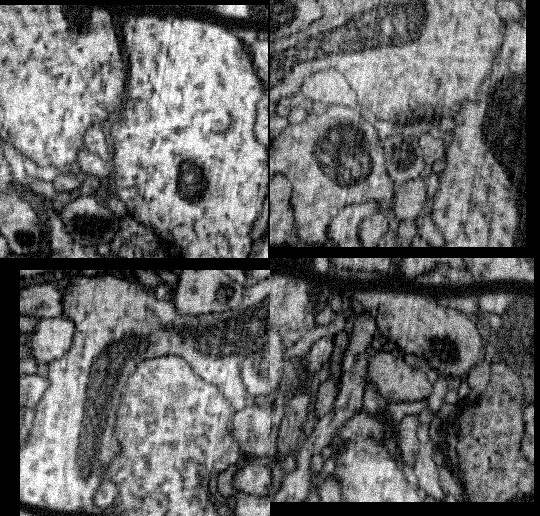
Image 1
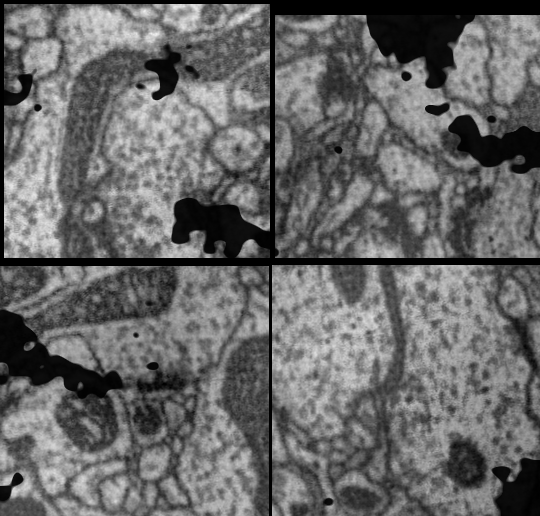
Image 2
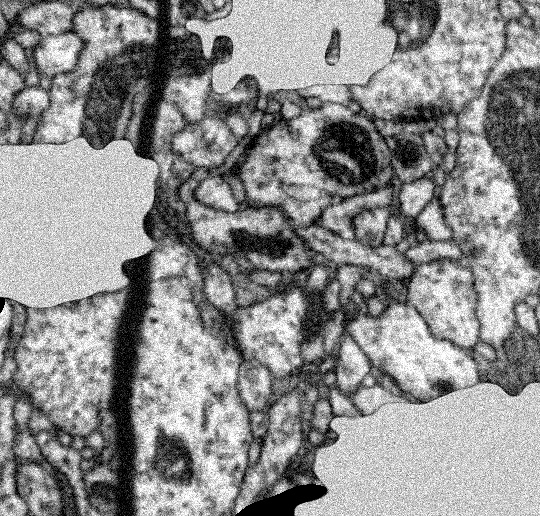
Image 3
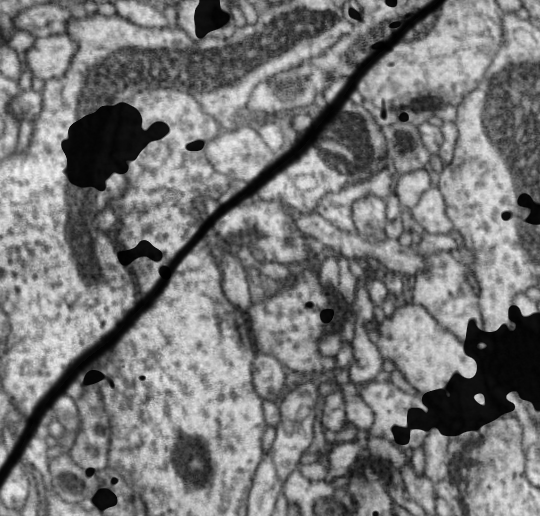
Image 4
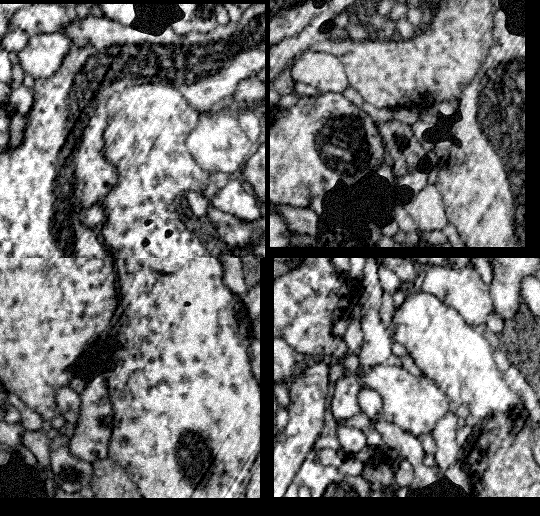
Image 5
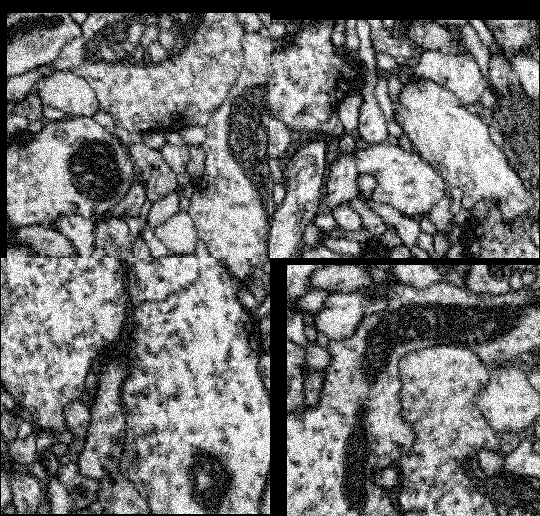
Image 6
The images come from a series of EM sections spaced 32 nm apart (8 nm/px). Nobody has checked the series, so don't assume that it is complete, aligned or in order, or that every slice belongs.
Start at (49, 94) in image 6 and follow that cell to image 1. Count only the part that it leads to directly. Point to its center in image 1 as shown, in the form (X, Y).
(331, 87)

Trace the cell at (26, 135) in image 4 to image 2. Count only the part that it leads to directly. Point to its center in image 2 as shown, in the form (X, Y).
(17, 129)

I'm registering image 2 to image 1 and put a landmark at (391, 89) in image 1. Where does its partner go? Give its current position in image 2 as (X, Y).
(135, 356)

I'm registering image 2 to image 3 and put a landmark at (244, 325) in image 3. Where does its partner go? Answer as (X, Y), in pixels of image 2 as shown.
(537, 332)

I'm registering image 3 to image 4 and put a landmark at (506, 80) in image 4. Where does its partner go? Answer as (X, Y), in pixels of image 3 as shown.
(507, 87)

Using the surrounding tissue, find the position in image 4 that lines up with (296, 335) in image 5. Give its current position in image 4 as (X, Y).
(288, 351)

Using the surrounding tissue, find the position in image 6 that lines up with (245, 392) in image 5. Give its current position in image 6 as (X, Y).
(256, 408)

